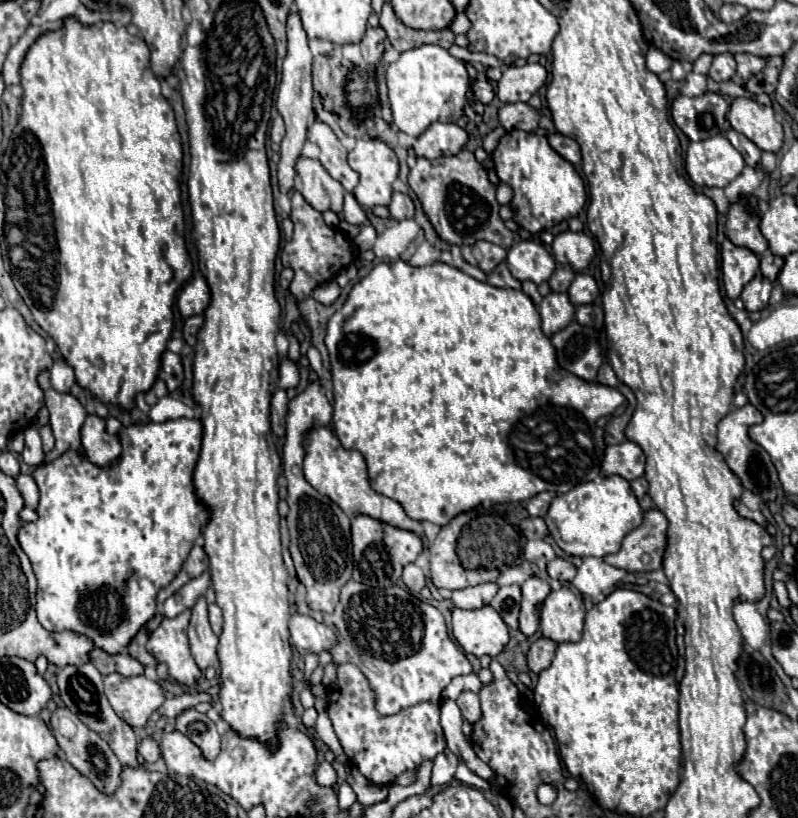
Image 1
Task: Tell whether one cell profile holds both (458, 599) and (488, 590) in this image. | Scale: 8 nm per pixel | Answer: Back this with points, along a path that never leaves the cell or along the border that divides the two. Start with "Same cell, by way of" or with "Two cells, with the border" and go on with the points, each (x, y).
Same cell, by way of (477, 591)

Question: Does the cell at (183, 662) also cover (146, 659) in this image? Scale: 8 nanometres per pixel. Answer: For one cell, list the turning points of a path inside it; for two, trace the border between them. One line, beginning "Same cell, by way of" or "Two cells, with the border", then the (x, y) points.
Two cells, with the border (158, 662), (147, 651), (146, 644), (151, 633), (161, 624), (162, 616)

